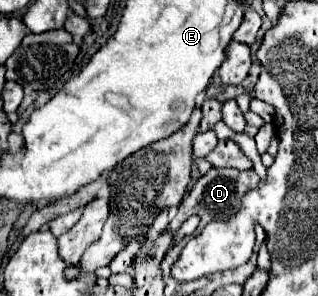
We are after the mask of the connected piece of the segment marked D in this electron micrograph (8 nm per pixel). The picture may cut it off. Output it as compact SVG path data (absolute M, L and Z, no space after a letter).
M211 168L205 176L201 176L191 192L187 194L187 198L183 200L179 212L191 212L197 214L201 218L199 226L207 226L213 220L227 220L231 218L231 214L235 214L241 208L241 200L247 192L251 192L253 188L257 188L259 184L259 176L255 174L255 170L235 170L235 168Z

